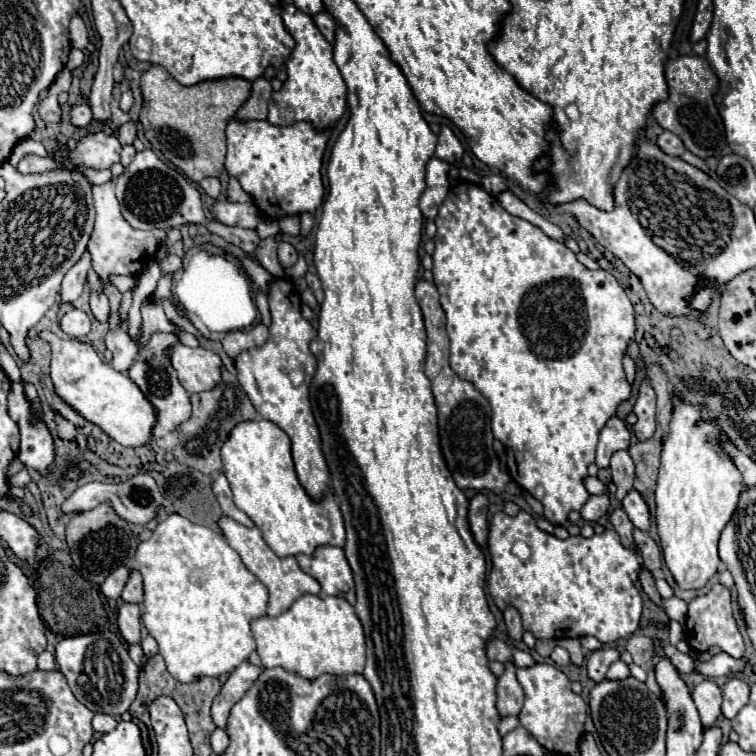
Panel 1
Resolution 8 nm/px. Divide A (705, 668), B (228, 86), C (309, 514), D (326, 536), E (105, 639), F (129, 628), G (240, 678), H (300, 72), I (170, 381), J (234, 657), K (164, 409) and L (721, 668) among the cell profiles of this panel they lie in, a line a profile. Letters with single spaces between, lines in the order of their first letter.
A L
B
C D
E
F
G
H
I K
J

